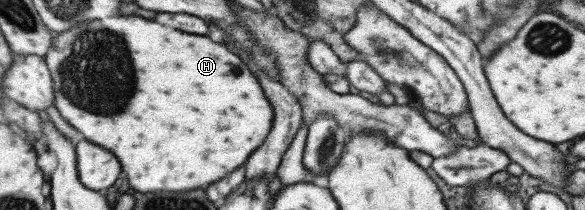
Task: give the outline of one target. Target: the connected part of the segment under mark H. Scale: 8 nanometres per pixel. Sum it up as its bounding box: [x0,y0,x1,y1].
[43,16,272,192]

